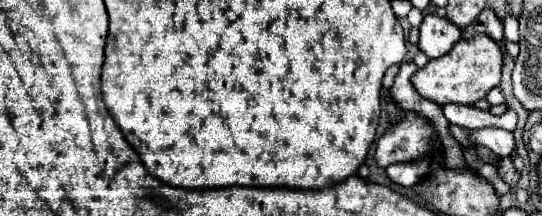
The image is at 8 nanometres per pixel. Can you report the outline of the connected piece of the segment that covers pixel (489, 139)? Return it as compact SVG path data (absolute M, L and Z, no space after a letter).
M487 127L479 131L471 131L473 145L483 145L491 149L497 157L509 157L515 149L515 137L511 131L499 129L499 127Z

